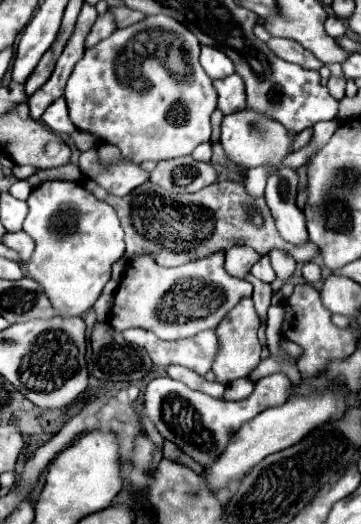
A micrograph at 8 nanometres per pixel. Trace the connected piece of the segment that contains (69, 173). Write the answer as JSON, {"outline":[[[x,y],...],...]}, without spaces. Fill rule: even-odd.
{"outline":[[[66,164],[66,166],[60,166],[60,168],[52,168],[52,170],[38,170],[36,174],[44,174],[44,180],[72,180],[72,182],[82,182],[84,180],[84,174],[80,172],[78,166],[74,164]]]}

